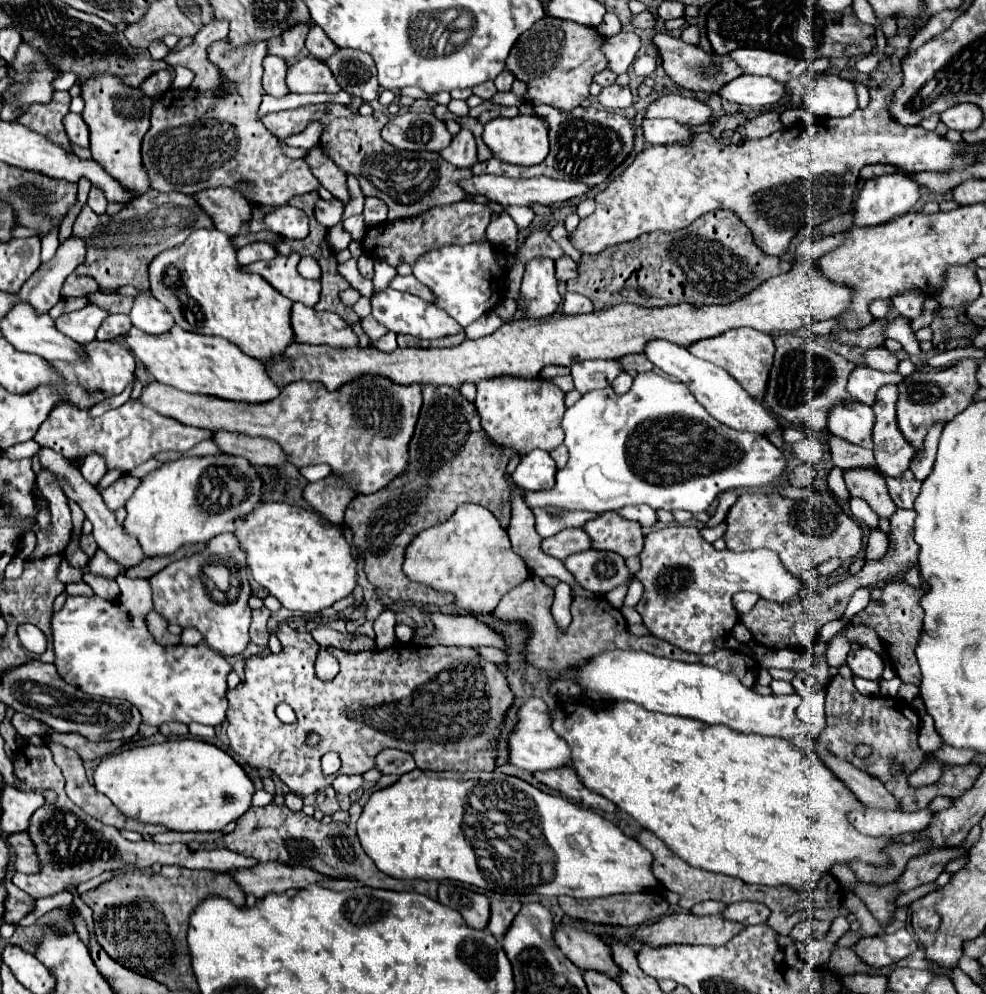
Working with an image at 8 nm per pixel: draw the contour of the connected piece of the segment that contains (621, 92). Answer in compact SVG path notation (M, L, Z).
M618 83L602 87L598 95L598 103L606 109L620 109L620 107L630 107L632 105L632 93L630 87L622 87Z

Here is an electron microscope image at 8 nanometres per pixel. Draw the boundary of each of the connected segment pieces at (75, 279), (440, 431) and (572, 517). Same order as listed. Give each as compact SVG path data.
M68 275L62 287L62 297L84 297L88 293L98 291L98 283L92 281L92 277L80 277L80 275Z
M424 385L422 395L424 395L424 405L420 409L420 417L418 417L418 423L416 423L416 429L414 429L414 435L410 441L406 471L396 475L384 489L370 493L370 495L354 497L346 509L344 525L352 531L352 535L354 535L352 545L356 547L356 551L364 563L368 581L378 591L382 591L384 595L388 595L394 601L416 601L416 603L424 603L424 605L442 607L442 605L448 605L452 599L448 593L438 593L426 585L414 583L402 573L404 549L422 529L428 529L436 523L446 521L454 513L454 509L462 503L476 503L476 505L490 509L494 513L494 517L502 523L502 527L508 527L510 489L502 475L504 475L504 469L506 469L510 457L514 457L516 451L512 451L508 447L498 447L498 445L490 447L486 443L486 433L480 427L480 415L476 413L476 407L472 403L468 403L458 393L458 389Z
M534 509L536 531L540 537L552 537L566 527L582 527L596 513L588 511L562 511L562 509Z

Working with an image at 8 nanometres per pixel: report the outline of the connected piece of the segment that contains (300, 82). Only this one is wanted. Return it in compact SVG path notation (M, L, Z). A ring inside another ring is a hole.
M310 55L302 57L288 69L286 77L288 89L292 93L338 93L340 85L336 85L332 71L320 59L312 59Z

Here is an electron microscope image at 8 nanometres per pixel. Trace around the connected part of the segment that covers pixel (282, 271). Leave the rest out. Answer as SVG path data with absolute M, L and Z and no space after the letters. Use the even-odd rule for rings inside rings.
M292 253L288 257L276 255L274 259L256 261L252 265L246 265L244 269L262 275L276 291L280 291L290 301L300 301L308 307L314 307L320 297L320 281L304 279L296 269L298 261L298 253Z

